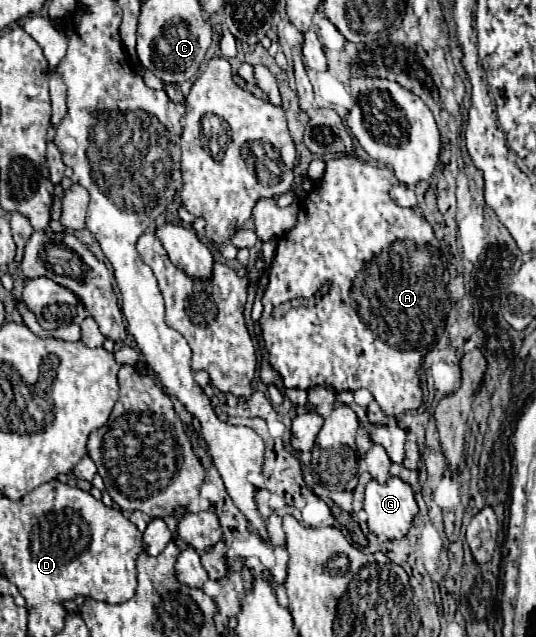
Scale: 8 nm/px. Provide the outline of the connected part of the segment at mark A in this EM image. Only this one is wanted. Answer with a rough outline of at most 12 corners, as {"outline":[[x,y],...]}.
{"outline":[[329,158],[261,330],[285,388],[417,410],[451,310],[393,172]]}

